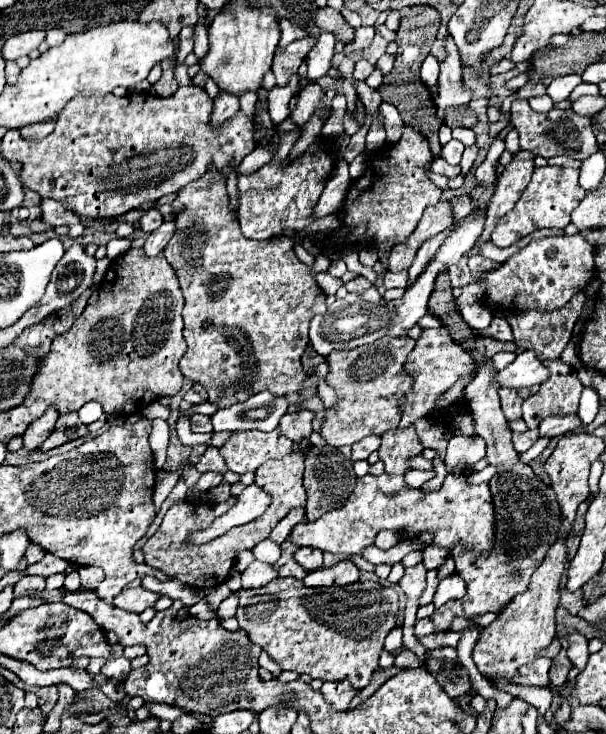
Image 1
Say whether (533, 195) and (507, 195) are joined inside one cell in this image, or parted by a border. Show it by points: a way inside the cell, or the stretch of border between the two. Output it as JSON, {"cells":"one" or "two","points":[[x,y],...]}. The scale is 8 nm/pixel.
{"cells":"two","points":[[490,241],[492,232],[496,229],[496,224],[514,208],[520,196],[522,196],[522,192],[524,192],[531,180],[535,167]]}

